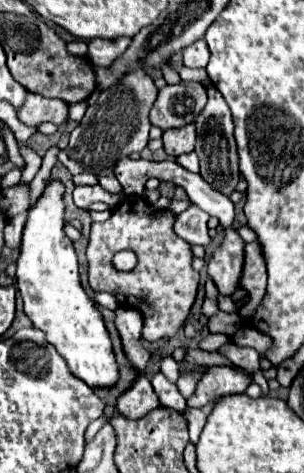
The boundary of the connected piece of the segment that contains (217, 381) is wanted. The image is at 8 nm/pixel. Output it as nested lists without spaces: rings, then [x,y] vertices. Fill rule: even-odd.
[[[210,367],[198,383],[194,395],[188,399],[188,407],[204,407],[214,397],[244,393],[250,385],[250,375],[244,369]]]

